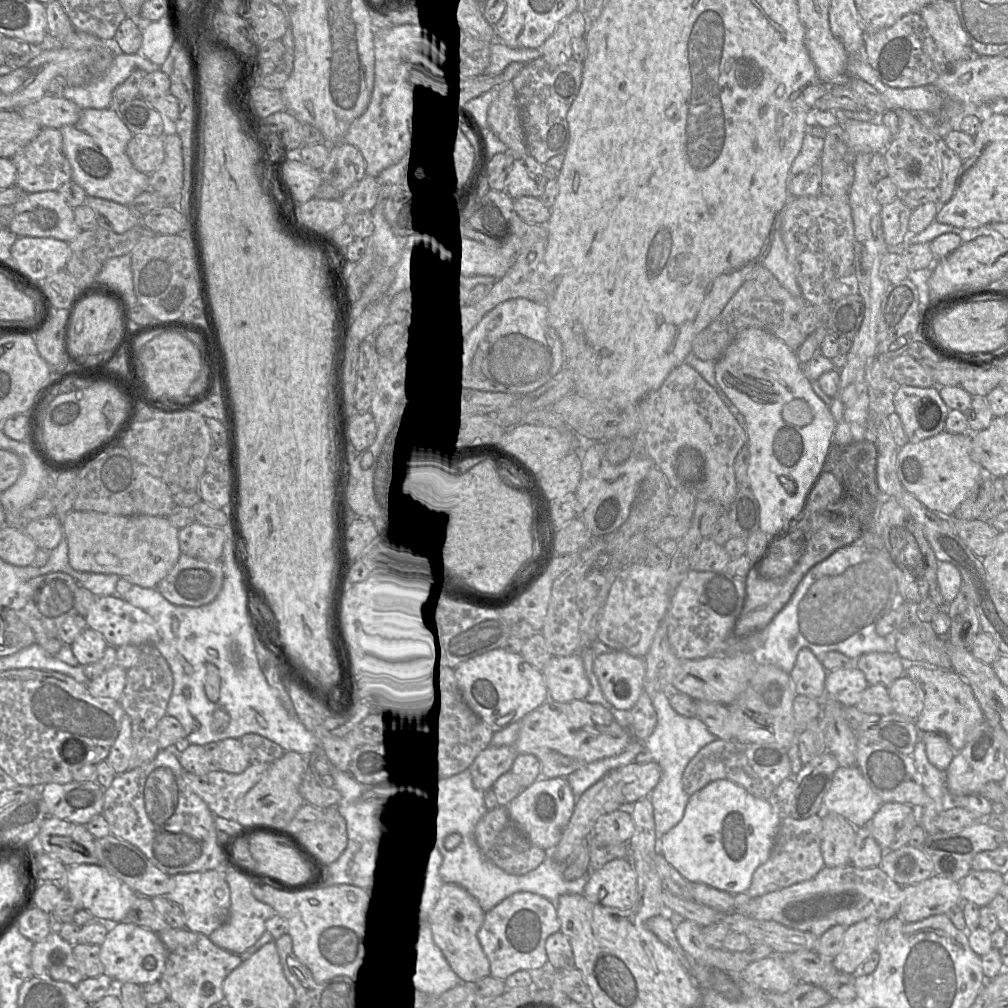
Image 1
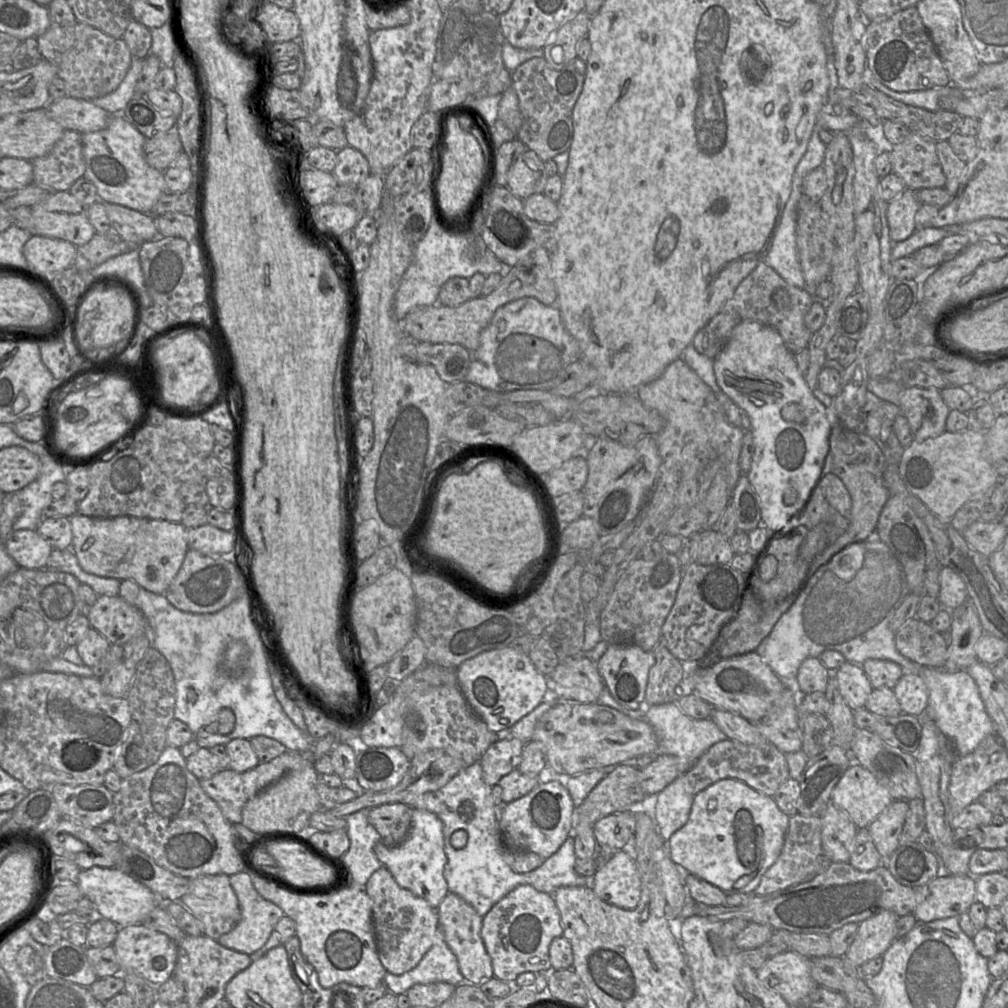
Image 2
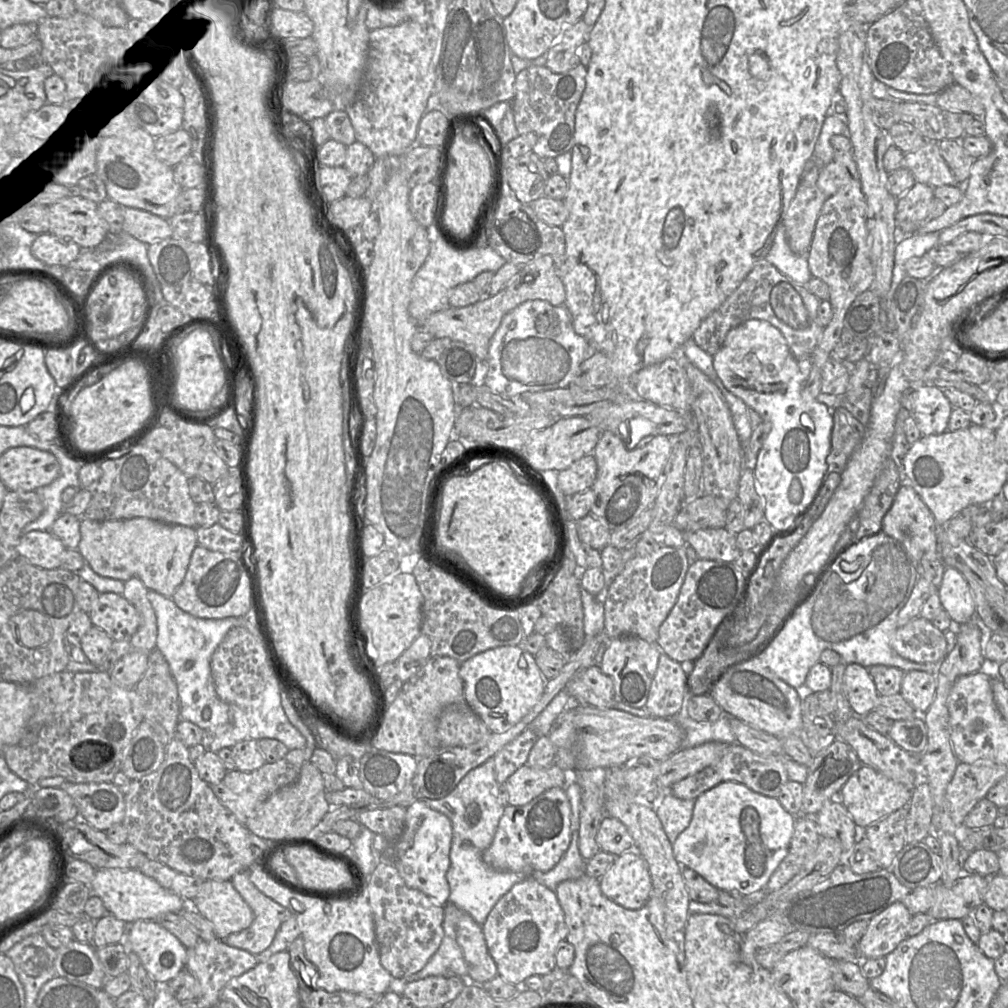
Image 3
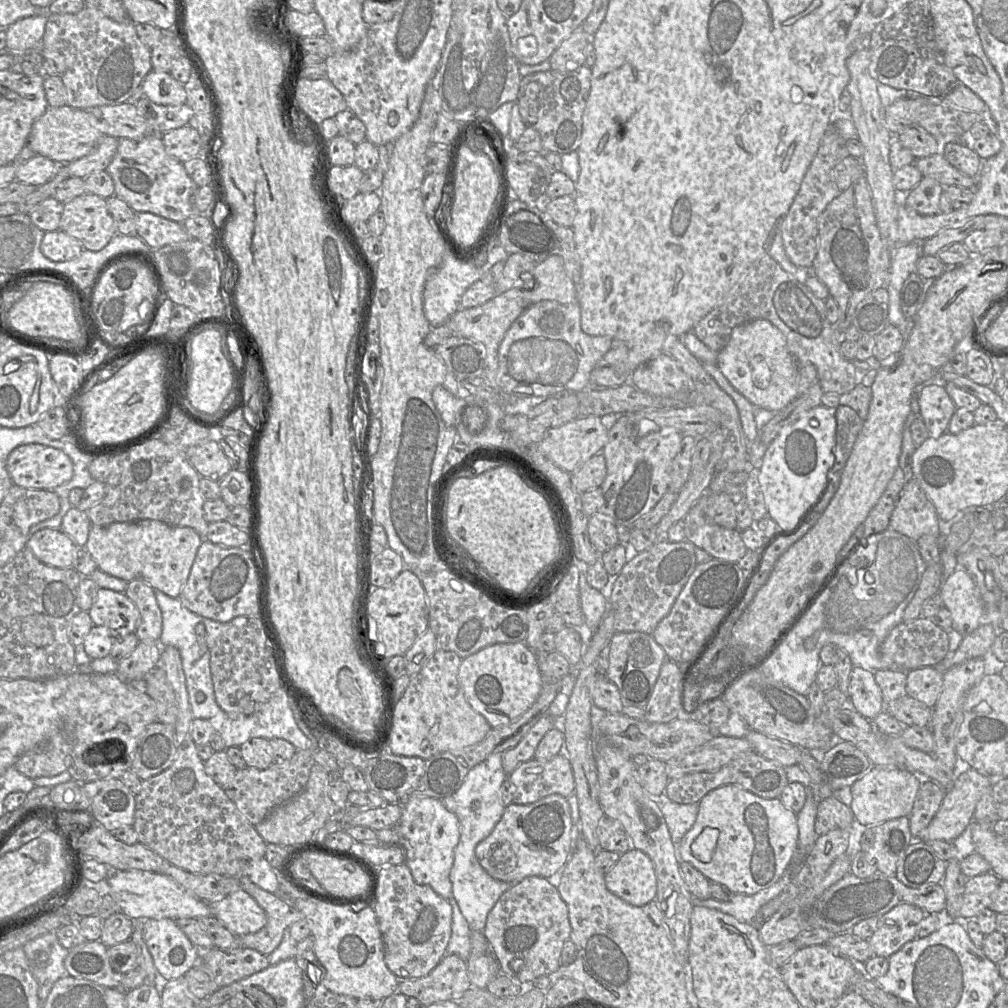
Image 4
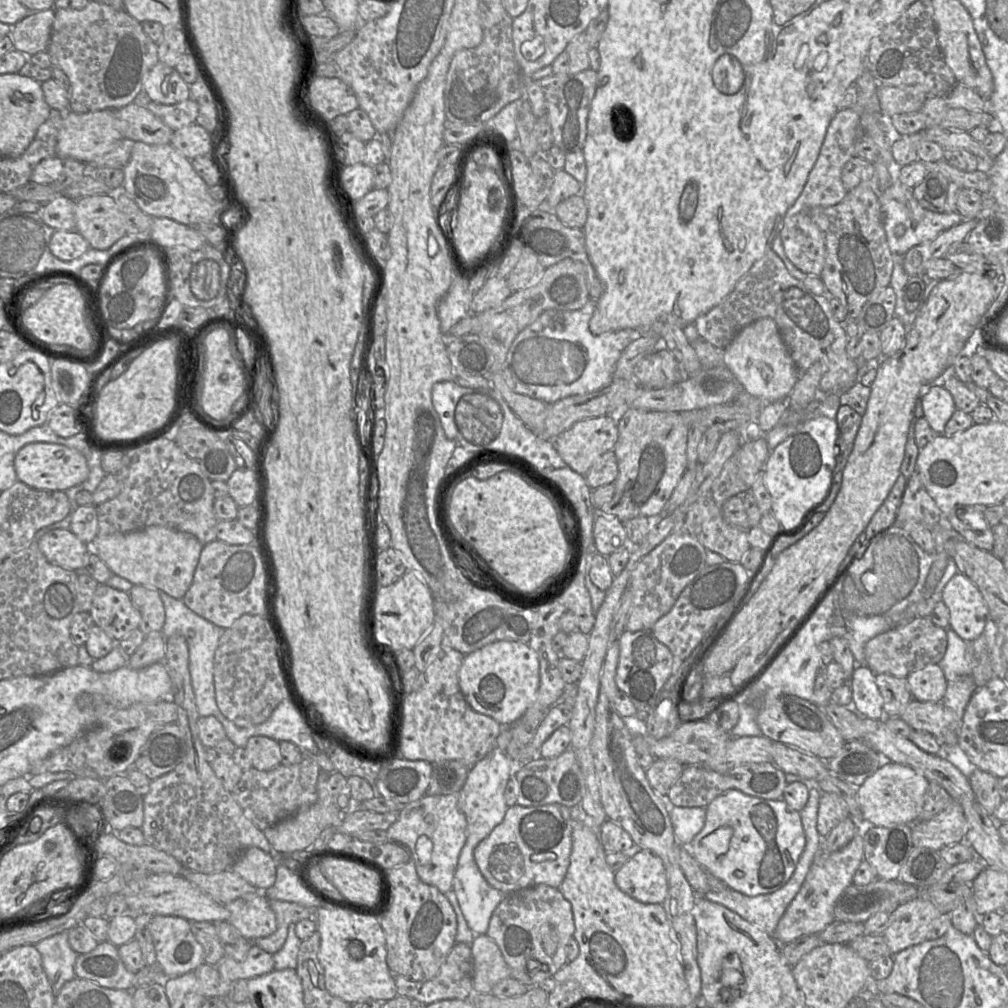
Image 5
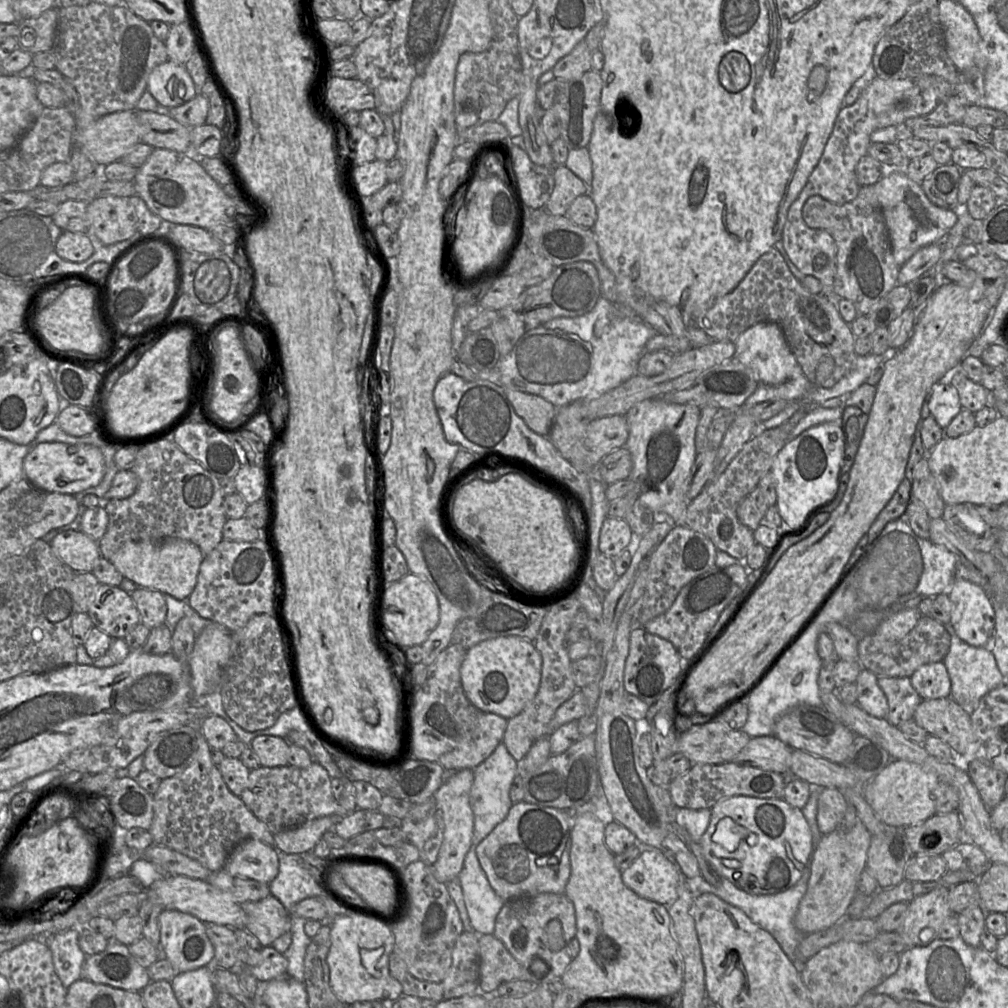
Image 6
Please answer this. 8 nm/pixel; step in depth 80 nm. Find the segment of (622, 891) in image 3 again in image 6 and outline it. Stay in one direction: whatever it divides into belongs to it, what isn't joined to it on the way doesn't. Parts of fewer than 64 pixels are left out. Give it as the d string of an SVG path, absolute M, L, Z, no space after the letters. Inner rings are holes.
M643 848L631 866L621 872L623 883L637 895L661 905L672 904L677 898L677 886L683 877L676 863L658 848Z

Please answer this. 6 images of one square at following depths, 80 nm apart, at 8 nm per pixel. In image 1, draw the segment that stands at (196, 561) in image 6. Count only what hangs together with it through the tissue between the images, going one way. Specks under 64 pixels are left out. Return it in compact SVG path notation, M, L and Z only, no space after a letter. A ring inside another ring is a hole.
M72 510L62 517L64 536L69 548L69 563L77 571L117 574L132 584L155 588L167 576L182 554L178 541L179 530L166 517L151 515L116 515L96 511Z

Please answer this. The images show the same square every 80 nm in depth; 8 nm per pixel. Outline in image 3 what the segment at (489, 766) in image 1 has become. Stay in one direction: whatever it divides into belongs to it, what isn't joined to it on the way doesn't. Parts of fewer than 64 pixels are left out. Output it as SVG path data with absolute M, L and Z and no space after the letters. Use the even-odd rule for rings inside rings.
M527 728L492 757L495 778L499 784L505 783L519 767L526 765L530 750L537 739L538 736L532 729Z

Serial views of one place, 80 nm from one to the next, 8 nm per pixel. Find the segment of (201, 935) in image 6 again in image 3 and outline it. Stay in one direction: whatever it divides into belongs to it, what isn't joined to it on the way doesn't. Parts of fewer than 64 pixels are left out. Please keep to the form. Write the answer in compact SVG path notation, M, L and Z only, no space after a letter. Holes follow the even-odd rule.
M135 921L128 925L122 941L128 951L139 957L150 977L158 984L167 984L185 968L188 949L156 921Z

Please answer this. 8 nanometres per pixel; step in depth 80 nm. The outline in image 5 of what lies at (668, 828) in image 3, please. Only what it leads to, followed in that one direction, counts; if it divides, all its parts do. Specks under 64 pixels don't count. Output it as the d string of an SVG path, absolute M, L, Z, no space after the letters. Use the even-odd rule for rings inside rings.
M669 806L669 815L678 844L685 845L703 829L706 807Z

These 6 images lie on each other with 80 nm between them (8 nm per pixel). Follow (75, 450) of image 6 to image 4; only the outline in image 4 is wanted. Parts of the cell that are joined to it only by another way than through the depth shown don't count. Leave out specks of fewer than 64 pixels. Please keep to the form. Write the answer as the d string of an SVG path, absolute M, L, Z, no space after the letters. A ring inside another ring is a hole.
M25 444L8 456L6 469L14 485L39 490L52 490L73 477L73 462L62 450Z

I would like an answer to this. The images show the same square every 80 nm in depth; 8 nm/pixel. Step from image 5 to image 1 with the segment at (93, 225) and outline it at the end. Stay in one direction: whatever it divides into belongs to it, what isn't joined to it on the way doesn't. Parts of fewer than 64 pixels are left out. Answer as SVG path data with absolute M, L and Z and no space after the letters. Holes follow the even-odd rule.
M57 191L27 193L13 205L14 217L8 225L18 237L44 237L70 242L81 233L74 211Z

